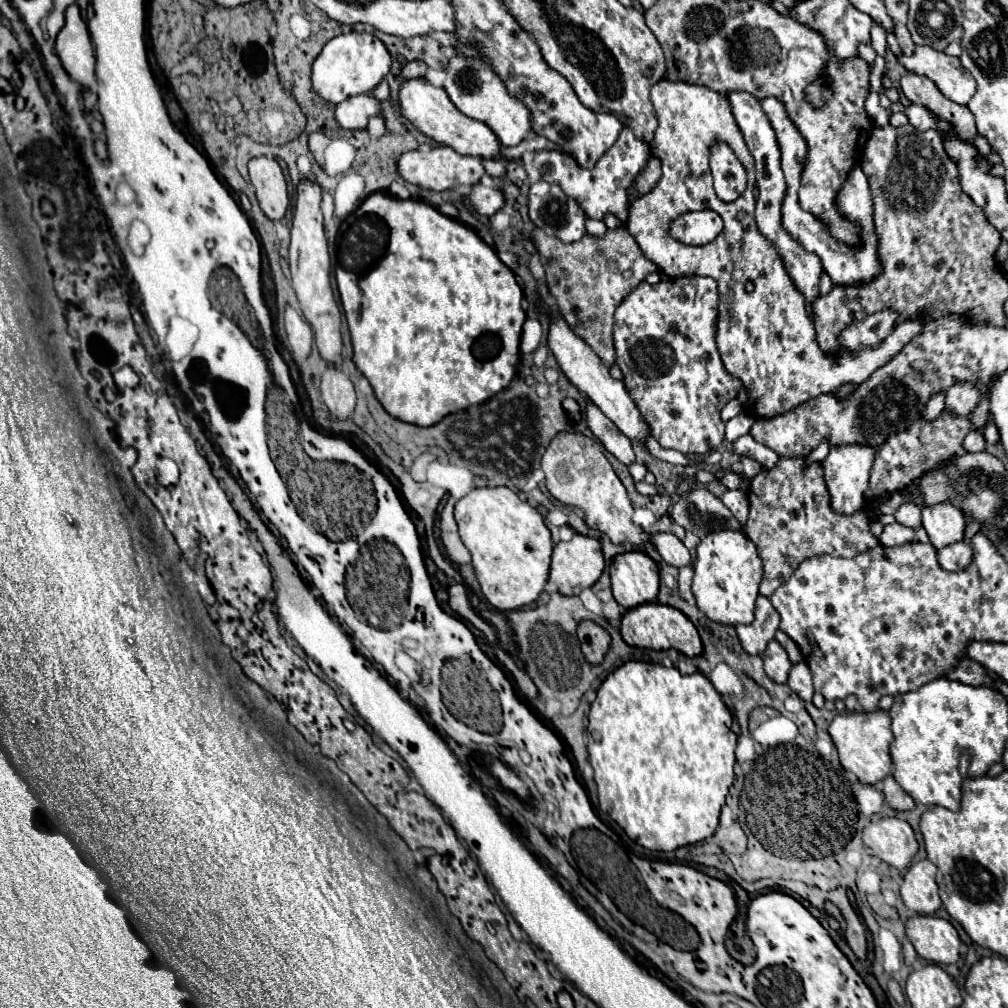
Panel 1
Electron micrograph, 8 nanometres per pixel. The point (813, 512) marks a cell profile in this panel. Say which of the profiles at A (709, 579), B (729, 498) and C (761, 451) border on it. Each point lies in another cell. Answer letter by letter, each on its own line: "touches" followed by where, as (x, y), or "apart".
A: touches (758, 553)
B: touches (748, 507)
C: touches (773, 465)

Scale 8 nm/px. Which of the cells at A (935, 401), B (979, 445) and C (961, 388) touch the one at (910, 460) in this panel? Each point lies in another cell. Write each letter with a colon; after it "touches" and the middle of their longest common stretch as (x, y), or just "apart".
A: touches (934, 418)
B: touches (965, 437)
C: touches (955, 413)

